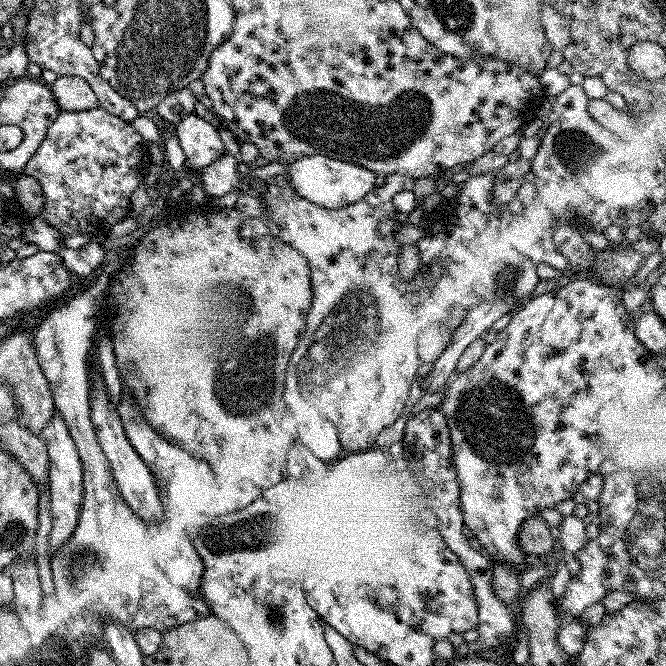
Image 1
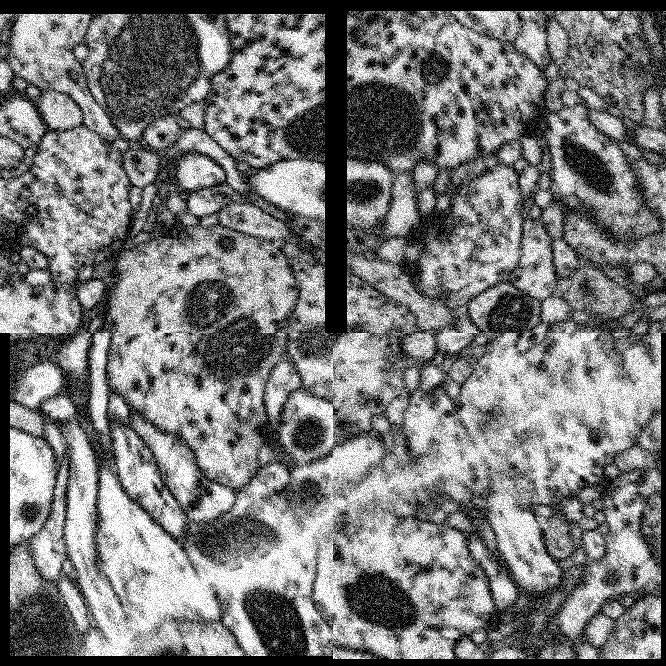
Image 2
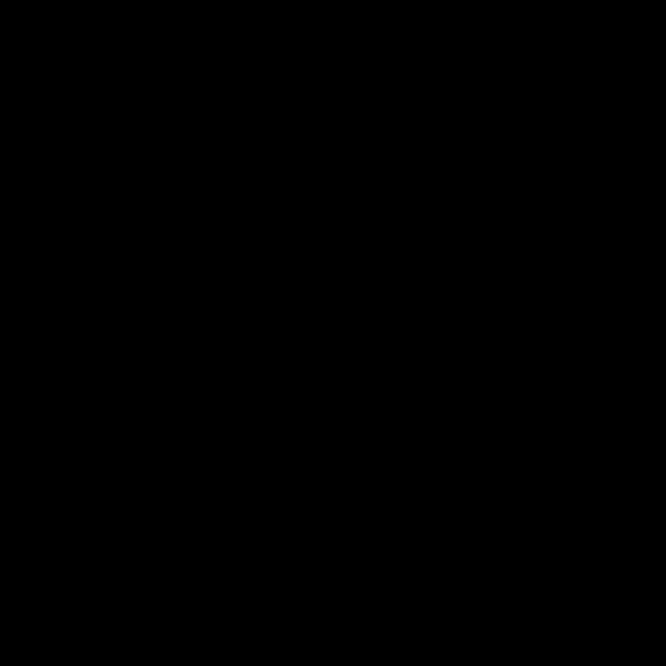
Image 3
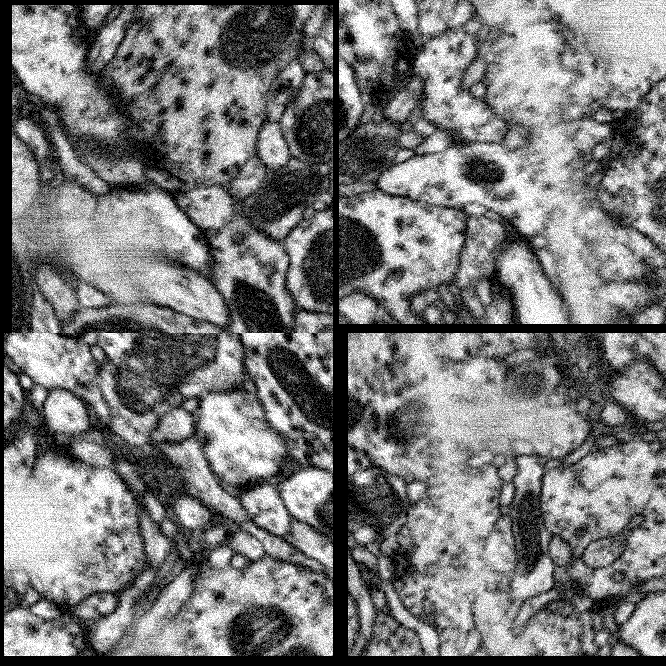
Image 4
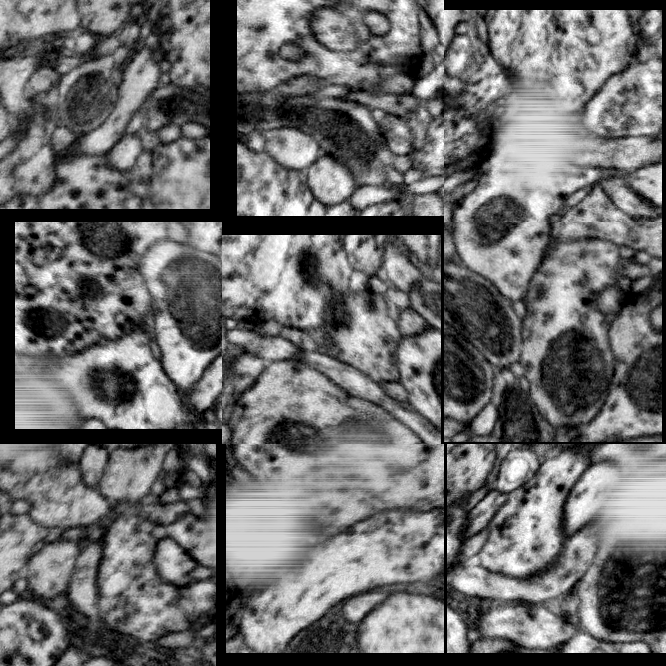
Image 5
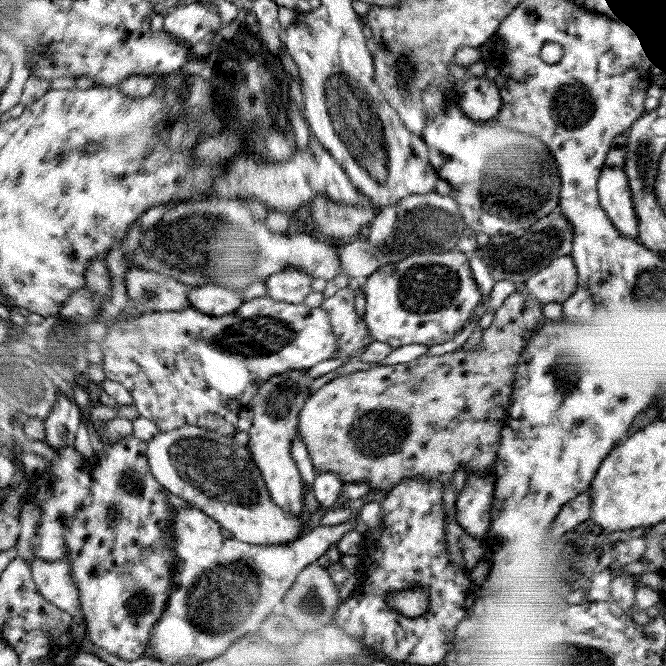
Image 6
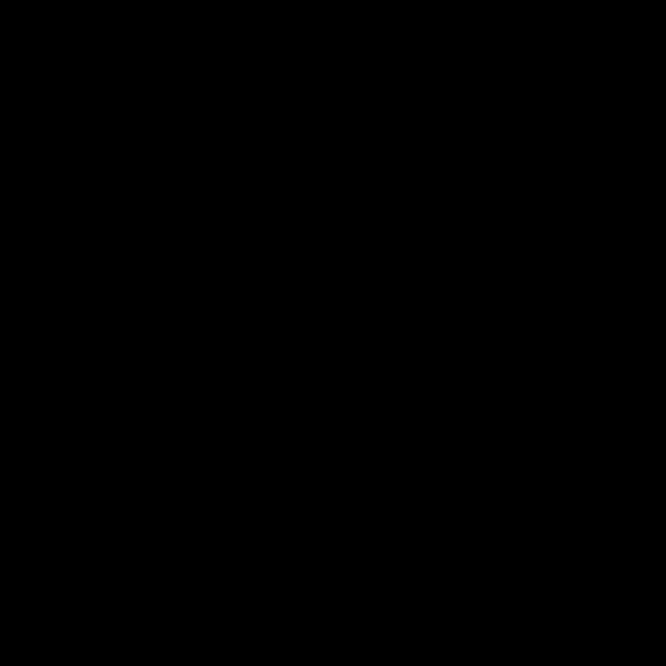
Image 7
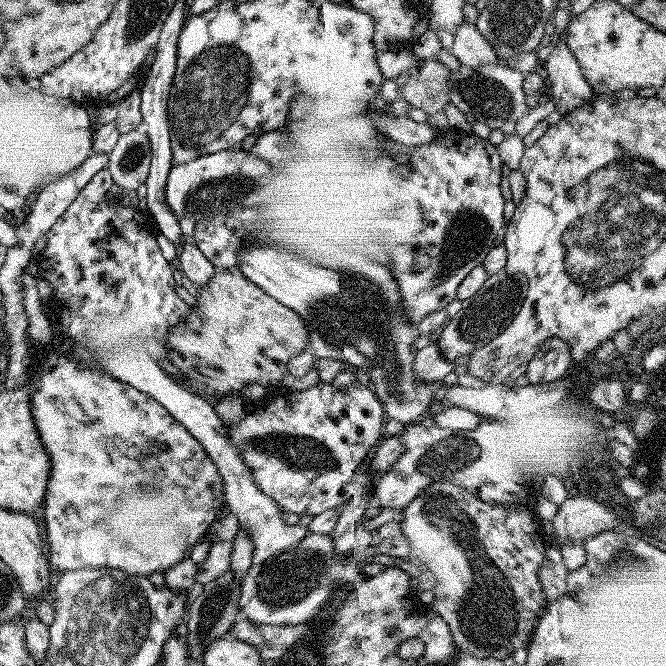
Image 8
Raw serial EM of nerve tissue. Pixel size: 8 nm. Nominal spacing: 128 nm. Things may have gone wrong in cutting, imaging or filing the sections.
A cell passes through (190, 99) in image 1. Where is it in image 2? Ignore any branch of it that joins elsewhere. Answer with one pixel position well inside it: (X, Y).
(161, 136)

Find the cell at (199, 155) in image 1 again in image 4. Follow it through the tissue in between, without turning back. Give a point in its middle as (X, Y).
(263, 503)

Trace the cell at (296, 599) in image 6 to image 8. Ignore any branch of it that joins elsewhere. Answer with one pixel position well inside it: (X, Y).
(130, 162)

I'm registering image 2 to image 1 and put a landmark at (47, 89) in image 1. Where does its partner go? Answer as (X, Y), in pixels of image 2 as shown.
(40, 98)

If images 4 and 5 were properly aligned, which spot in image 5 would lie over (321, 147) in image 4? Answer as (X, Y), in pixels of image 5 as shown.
(472, 369)

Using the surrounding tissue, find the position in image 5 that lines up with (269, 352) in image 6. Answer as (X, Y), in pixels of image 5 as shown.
(306, 290)

